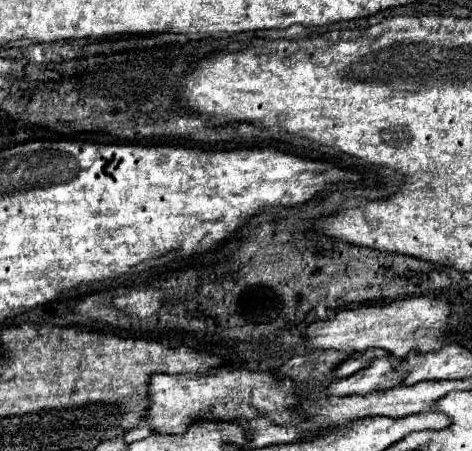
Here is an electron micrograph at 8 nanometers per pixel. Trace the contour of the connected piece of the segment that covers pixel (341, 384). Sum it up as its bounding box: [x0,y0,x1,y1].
[325,358,401,396]

